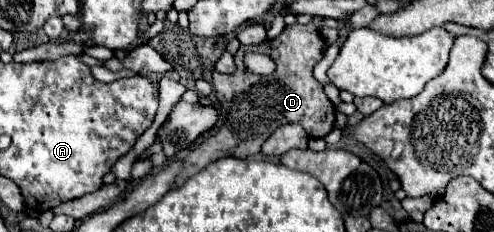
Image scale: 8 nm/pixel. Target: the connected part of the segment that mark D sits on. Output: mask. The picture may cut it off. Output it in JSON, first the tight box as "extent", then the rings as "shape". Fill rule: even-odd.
{"extent":[176,23,336,187],"shape":[[[294,23],[294,25],[286,25],[286,29],[272,41],[264,41],[260,45],[252,45],[252,47],[240,47],[238,53],[234,55],[234,61],[236,61],[236,73],[234,75],[222,75],[222,73],[216,73],[212,75],[212,85],[214,85],[214,91],[216,91],[216,99],[220,103],[220,115],[222,115],[222,123],[228,123],[228,125],[222,125],[220,131],[216,135],[210,135],[198,149],[194,149],[186,159],[184,159],[184,167],[182,171],[178,173],[176,177],[176,187],[180,187],[186,179],[190,179],[192,175],[196,175],[198,171],[202,171],[208,163],[216,161],[218,157],[238,157],[238,159],[246,159],[246,157],[252,157],[252,155],[258,155],[260,153],[260,147],[262,143],[280,127],[280,125],[286,125],[286,123],[298,123],[306,129],[308,137],[324,137],[328,135],[332,129],[334,129],[334,121],[336,121],[336,107],[330,103],[330,99],[326,97],[322,85],[314,79],[312,75],[312,69],[314,65],[324,57],[324,39],[320,37],[320,33],[314,29],[312,23],[308,25],[302,25],[302,23]],[[252,51],[252,53],[264,53],[268,57],[274,59],[276,63],[276,71],[268,77],[264,75],[254,75],[246,69],[244,65],[244,55]]]}

